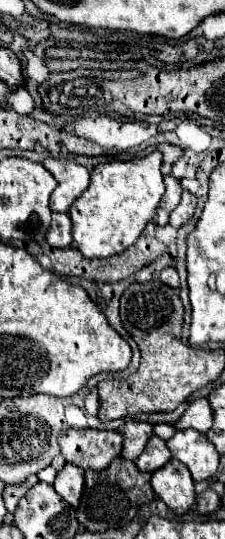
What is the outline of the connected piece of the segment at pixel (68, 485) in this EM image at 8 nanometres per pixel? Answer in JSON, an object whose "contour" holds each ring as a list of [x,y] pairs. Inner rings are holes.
{"contour":[[[65,464],[63,470],[57,472],[53,488],[65,502],[69,502],[73,508],[77,508],[79,498],[83,494],[83,470],[79,470],[77,466]]]}

